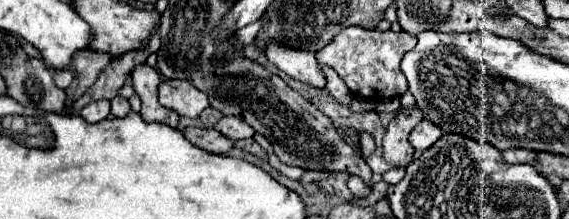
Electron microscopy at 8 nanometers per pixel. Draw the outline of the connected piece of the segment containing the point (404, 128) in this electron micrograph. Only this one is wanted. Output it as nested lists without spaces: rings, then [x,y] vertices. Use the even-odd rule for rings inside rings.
[[[401,107],[391,119],[387,133],[383,137],[383,155],[395,167],[407,167],[413,159],[413,147],[409,143],[409,133],[423,121],[423,111],[419,107]]]

